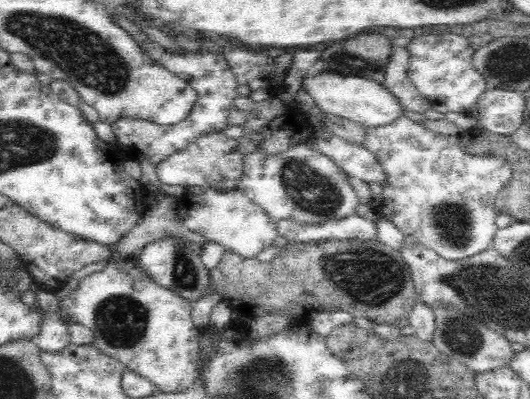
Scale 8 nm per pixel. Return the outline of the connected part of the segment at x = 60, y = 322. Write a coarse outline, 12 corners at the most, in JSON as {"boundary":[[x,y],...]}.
{"boundary":[[60,310],[43,312],[35,341],[44,352],[69,343],[68,323]]}

